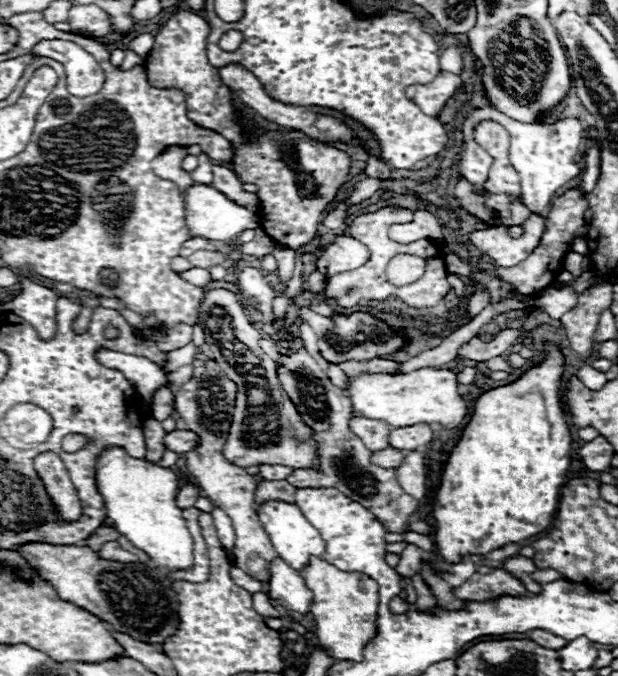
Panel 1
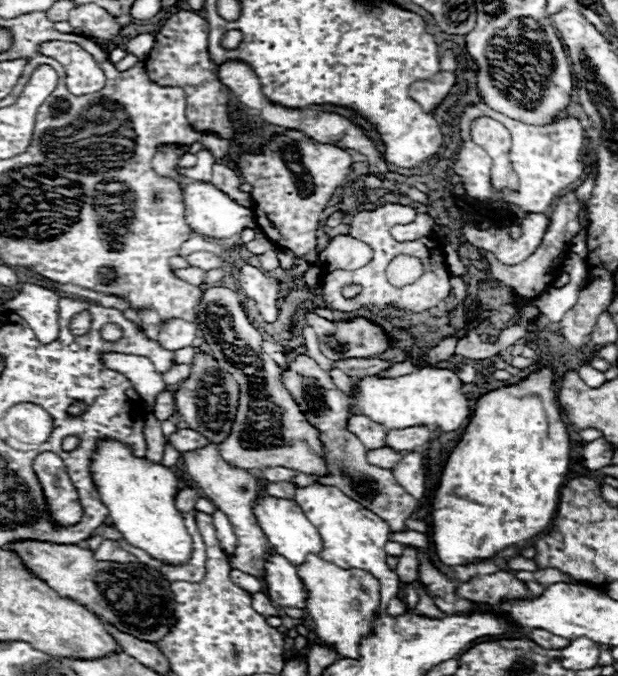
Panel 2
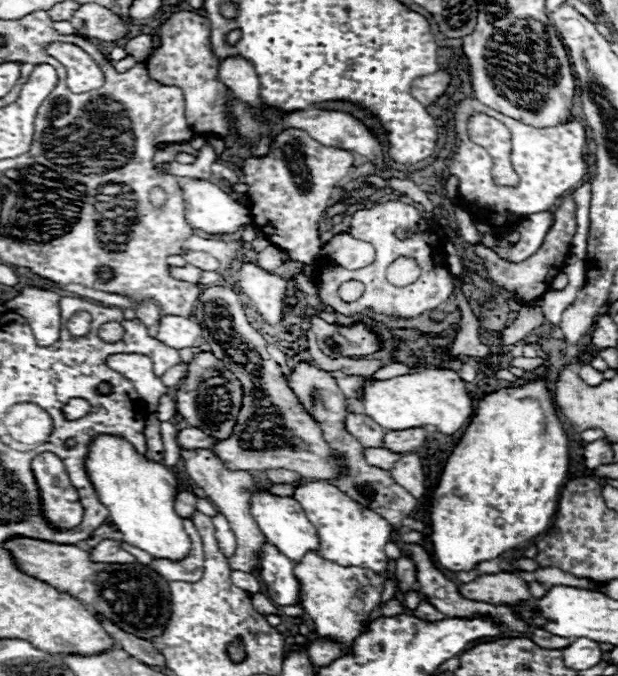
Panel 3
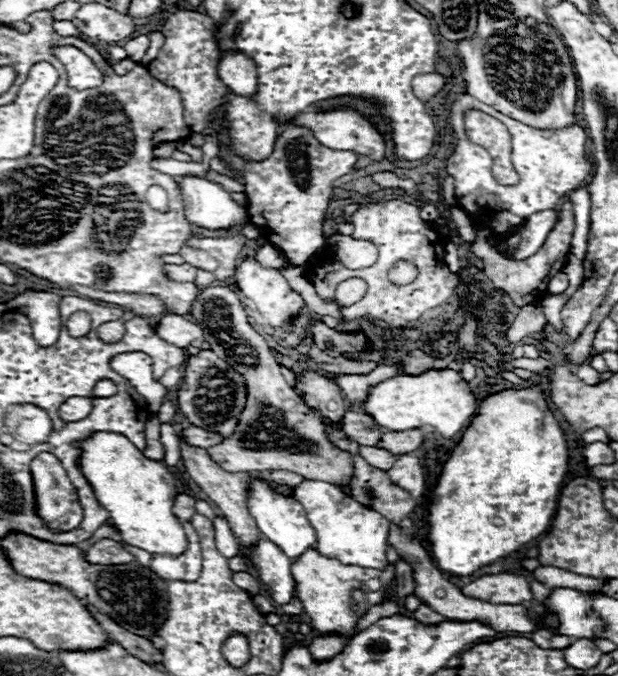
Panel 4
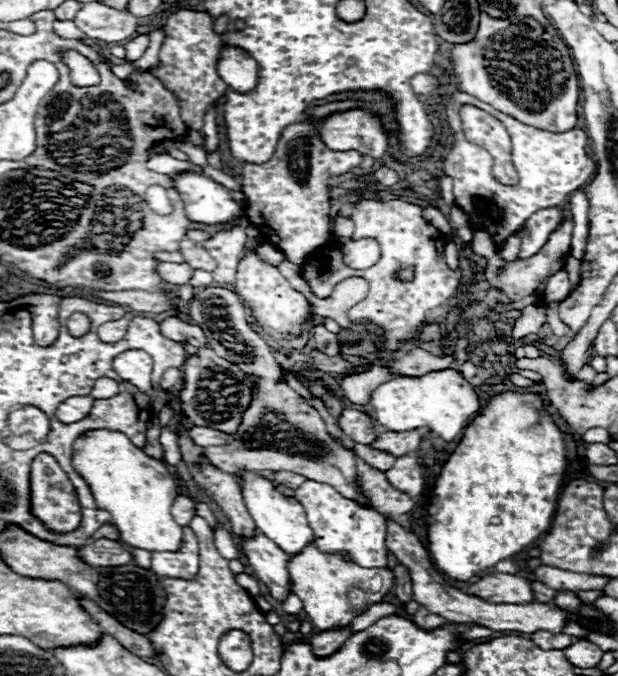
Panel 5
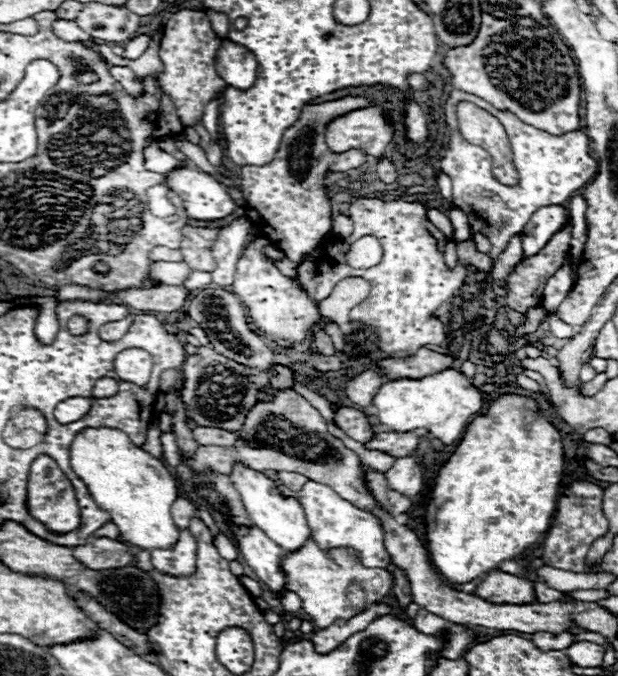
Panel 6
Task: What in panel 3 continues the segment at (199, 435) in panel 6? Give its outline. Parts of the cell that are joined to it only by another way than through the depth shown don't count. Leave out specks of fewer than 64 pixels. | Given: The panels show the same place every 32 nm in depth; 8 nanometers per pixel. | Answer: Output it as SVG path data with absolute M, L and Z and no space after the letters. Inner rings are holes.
M184 428L178 432L178 446L180 448L210 448L218 440L200 432L200 428Z

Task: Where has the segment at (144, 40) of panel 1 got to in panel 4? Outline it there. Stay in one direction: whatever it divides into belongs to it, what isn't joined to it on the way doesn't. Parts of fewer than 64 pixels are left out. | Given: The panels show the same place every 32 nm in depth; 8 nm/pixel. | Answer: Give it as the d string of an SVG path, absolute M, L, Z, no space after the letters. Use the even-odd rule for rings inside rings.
M138 36L138 38L130 39L124 46L127 57L132 60L140 60L146 52L146 44L150 44L148 36Z

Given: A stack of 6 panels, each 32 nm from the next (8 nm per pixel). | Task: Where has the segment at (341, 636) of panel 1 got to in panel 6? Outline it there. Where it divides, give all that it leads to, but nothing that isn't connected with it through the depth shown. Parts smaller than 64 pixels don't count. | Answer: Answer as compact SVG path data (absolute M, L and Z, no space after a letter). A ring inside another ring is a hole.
M312 536L300 550L284 554L282 560L286 588L300 596L302 608L312 618L316 628L326 628L338 618L348 620L356 616L370 604L382 600L392 588L392 574L388 570L362 566L356 552L350 548L322 550Z

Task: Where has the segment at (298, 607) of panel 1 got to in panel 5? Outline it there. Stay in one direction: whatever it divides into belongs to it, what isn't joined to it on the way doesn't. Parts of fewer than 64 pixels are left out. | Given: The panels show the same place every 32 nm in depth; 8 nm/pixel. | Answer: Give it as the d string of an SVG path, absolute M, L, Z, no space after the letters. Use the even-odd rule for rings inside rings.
M258 530L254 538L242 540L240 548L256 578L268 586L278 602L282 602L290 592L290 576L286 572L288 554Z

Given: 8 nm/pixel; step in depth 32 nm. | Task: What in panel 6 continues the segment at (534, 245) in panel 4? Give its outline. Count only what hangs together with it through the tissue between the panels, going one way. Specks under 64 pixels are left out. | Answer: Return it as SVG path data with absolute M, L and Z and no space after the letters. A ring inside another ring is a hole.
M562 204L538 208L538 212L532 214L532 218L528 220L528 224L522 232L524 256L538 254L548 244L548 240L566 226L566 222L570 218L568 214L570 214L568 208Z

